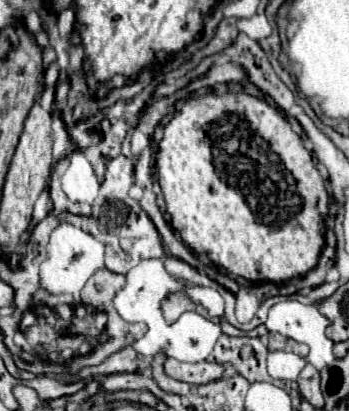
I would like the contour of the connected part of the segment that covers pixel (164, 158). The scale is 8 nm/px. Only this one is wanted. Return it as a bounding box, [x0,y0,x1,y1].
[155,91,329,283]

